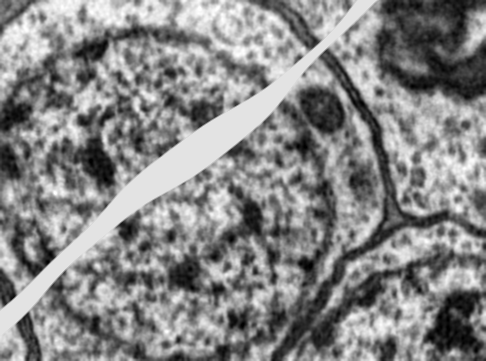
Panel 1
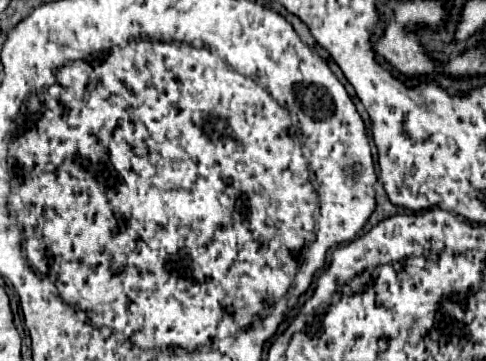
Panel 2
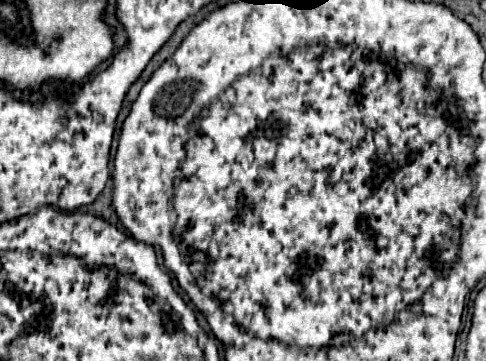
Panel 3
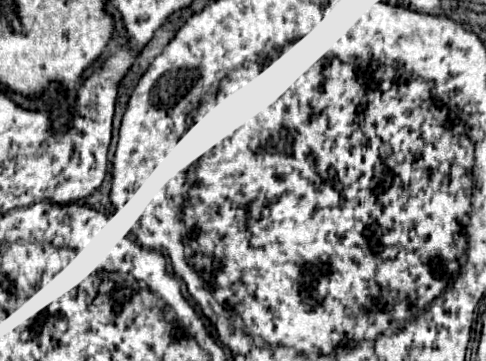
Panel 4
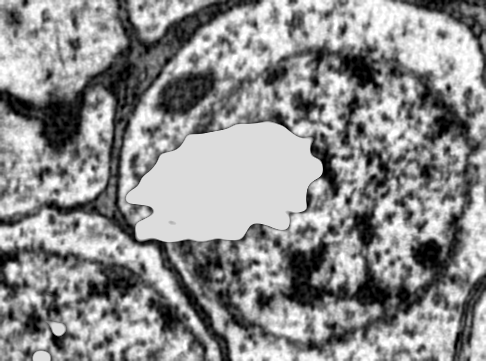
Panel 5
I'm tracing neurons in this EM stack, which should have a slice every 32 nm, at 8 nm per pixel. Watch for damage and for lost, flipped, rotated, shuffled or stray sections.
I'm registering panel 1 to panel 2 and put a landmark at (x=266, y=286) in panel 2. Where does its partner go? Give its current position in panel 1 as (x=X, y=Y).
(x=276, y=297)

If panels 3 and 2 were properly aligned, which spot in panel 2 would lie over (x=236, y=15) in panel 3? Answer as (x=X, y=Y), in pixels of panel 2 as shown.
(x=249, y=15)

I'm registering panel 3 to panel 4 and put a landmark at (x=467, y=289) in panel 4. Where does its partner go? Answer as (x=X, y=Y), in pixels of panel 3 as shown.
(x=458, y=278)

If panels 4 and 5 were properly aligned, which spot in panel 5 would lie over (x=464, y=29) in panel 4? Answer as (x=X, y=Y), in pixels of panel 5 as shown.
(x=455, y=18)

